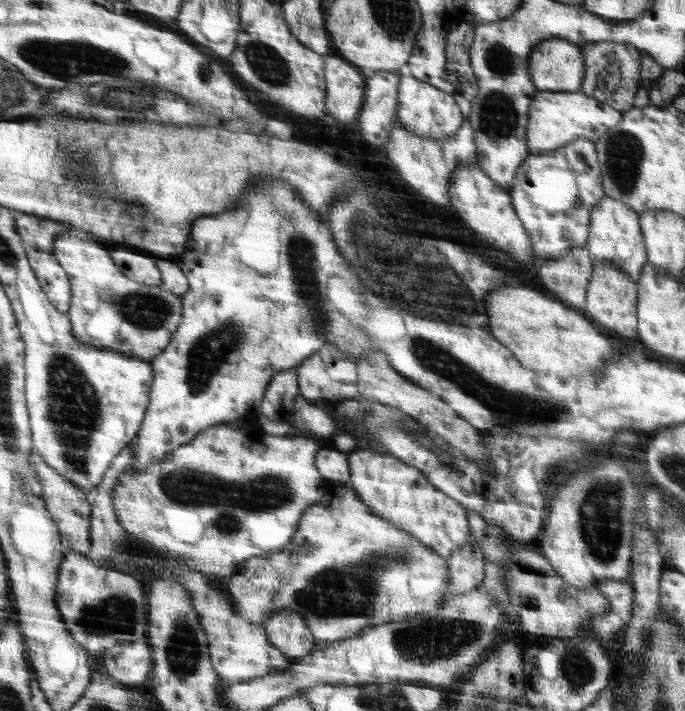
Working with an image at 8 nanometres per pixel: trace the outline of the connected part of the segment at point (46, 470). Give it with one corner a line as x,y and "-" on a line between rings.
34,452
34,457
32,457
32,464
44,484
44,497
49,505
49,510
57,522
58,527
61,529
63,536
63,543
66,545
68,550
80,551
88,556
90,556
90,548
92,548
92,531
91,531
91,521
93,516
93,505
90,504
88,500
88,495
84,493
82,487
78,487
74,481
70,481
66,475
62,475
58,469
52,467
50,463
38,454
36,456

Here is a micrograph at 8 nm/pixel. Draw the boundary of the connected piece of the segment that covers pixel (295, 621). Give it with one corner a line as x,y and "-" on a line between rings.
290,608
278,609
264,621
270,642
293,660
302,659
314,650
314,638
305,617

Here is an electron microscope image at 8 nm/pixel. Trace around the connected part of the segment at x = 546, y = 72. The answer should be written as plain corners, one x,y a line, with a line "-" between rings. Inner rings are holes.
548,39
533,48
529,74
538,91
574,92
585,80
582,48
565,39

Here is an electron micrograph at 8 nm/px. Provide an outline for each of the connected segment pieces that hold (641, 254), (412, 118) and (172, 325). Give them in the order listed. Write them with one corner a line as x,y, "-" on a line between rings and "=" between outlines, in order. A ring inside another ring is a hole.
602,198
598,206
594,207
594,220
590,220
589,238
586,244
590,258
596,261
608,261
616,267
630,274
638,282
642,267
646,264
646,248
644,248
644,233
641,230
641,219
638,211
634,211
626,203
612,199
=
407,66
400,70
400,74
401,84
398,88
396,114
400,123
404,123
414,135
432,139
444,139
444,137
452,136
465,122
465,116
457,104
456,97
428,81
418,80
417,77
411,75
=
74,232
57,235
54,255
61,261
62,266
70,274
70,280
73,281
74,299
69,315
78,339
96,347
100,346
100,349
114,349
145,361
161,355
169,346
184,315
181,295
170,292
162,286
148,286
132,280
118,268
110,250
-
96,314
106,314
110,316
110,320
116,318
116,322
120,322
118,344
106,346
104,342
86,340
86,336
90,336
88,332
90,318

